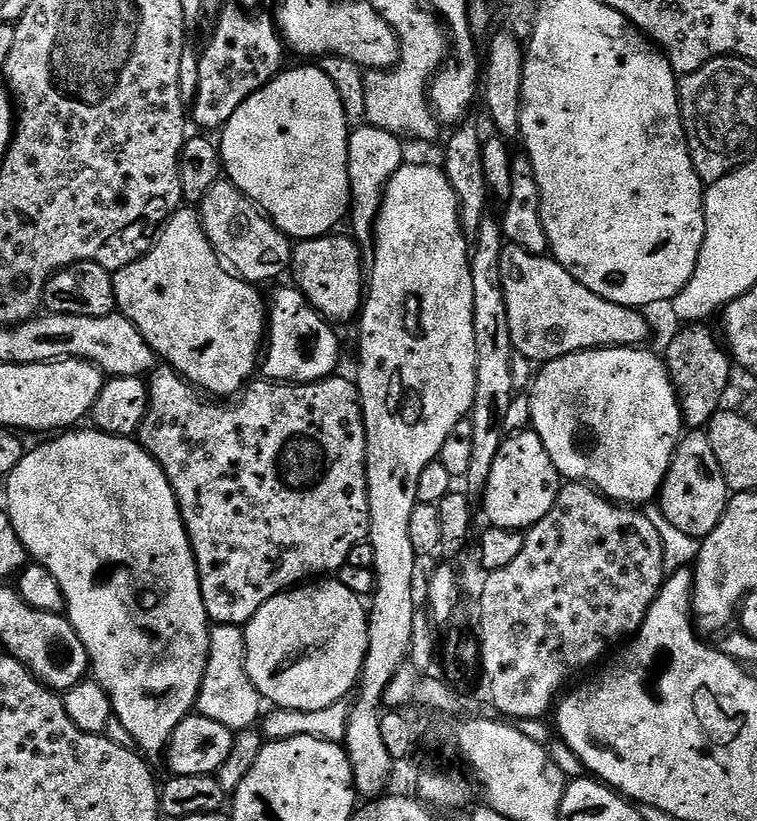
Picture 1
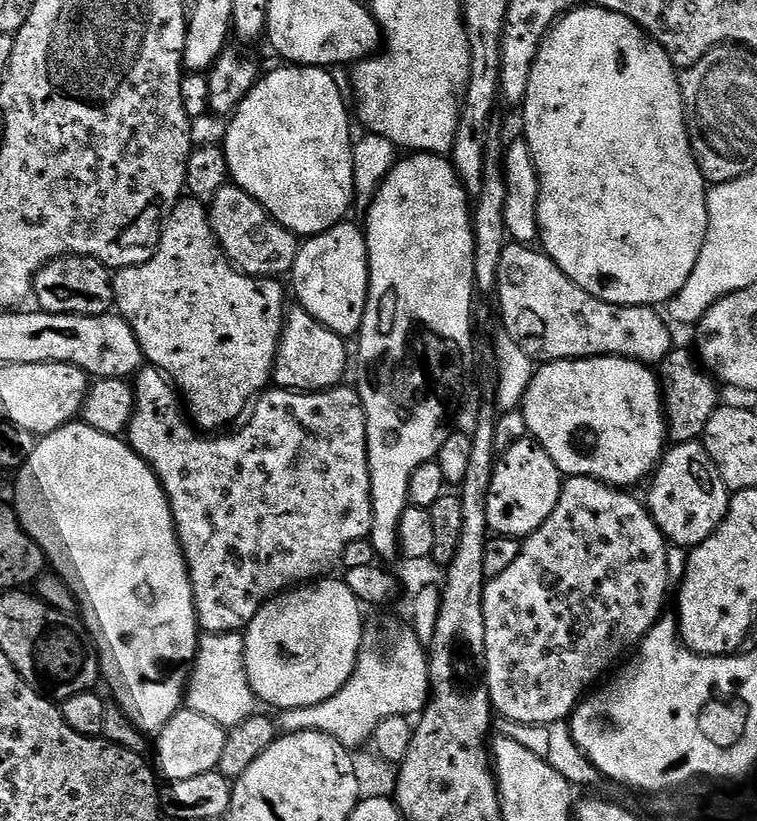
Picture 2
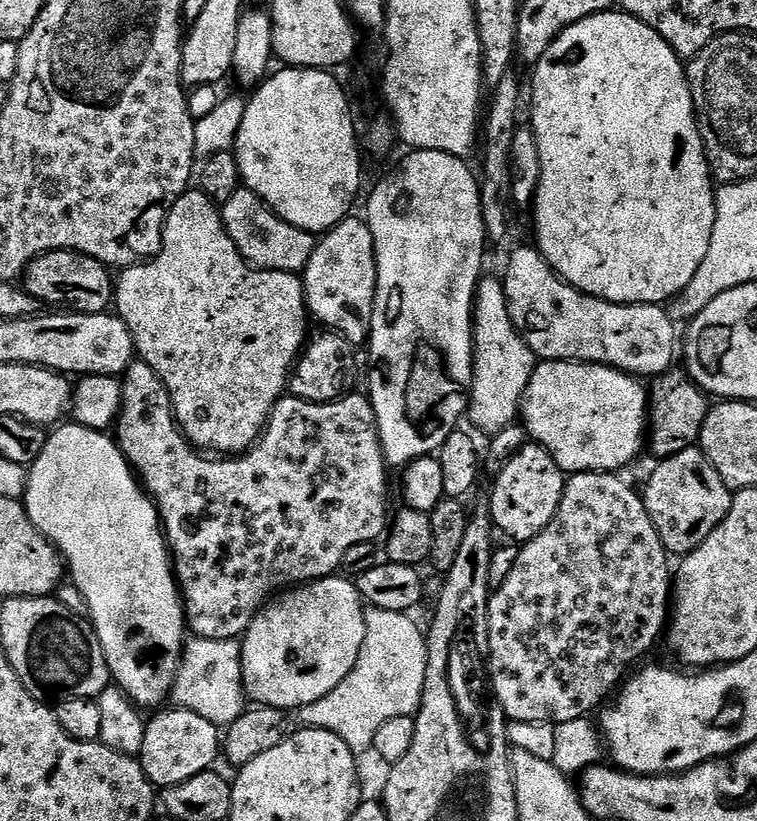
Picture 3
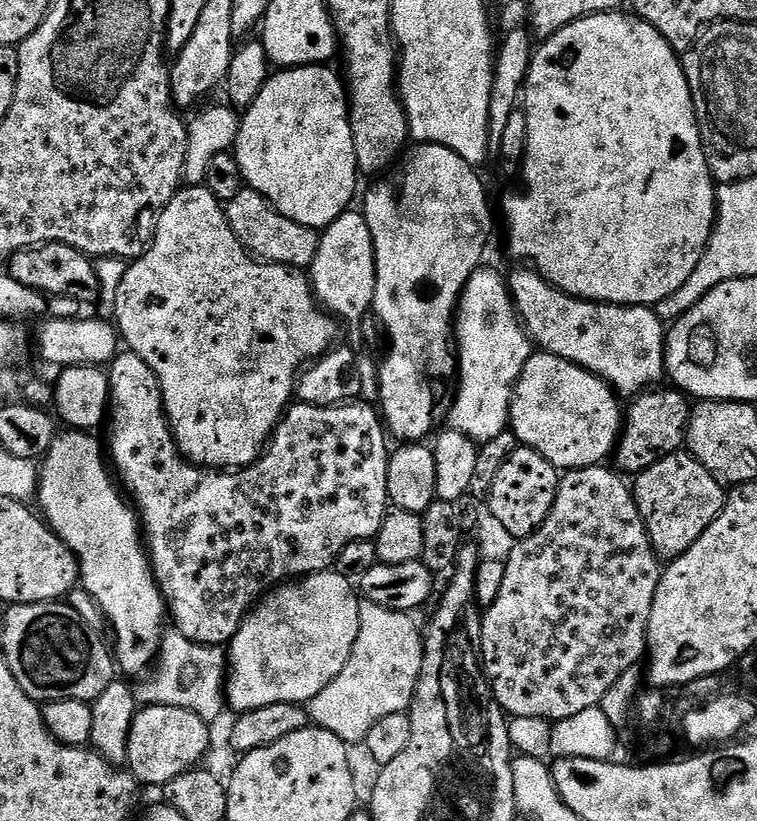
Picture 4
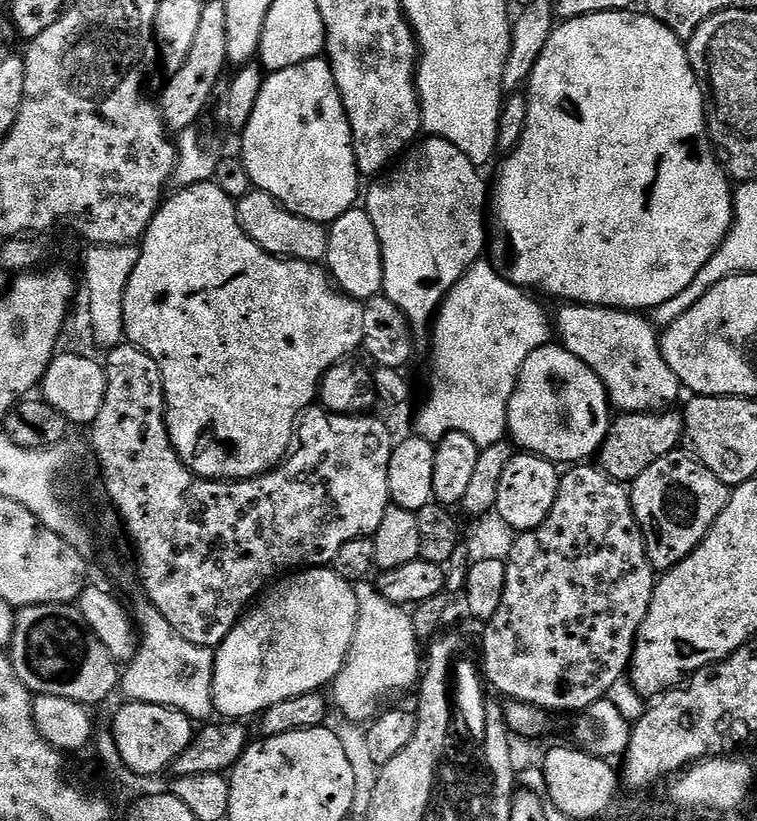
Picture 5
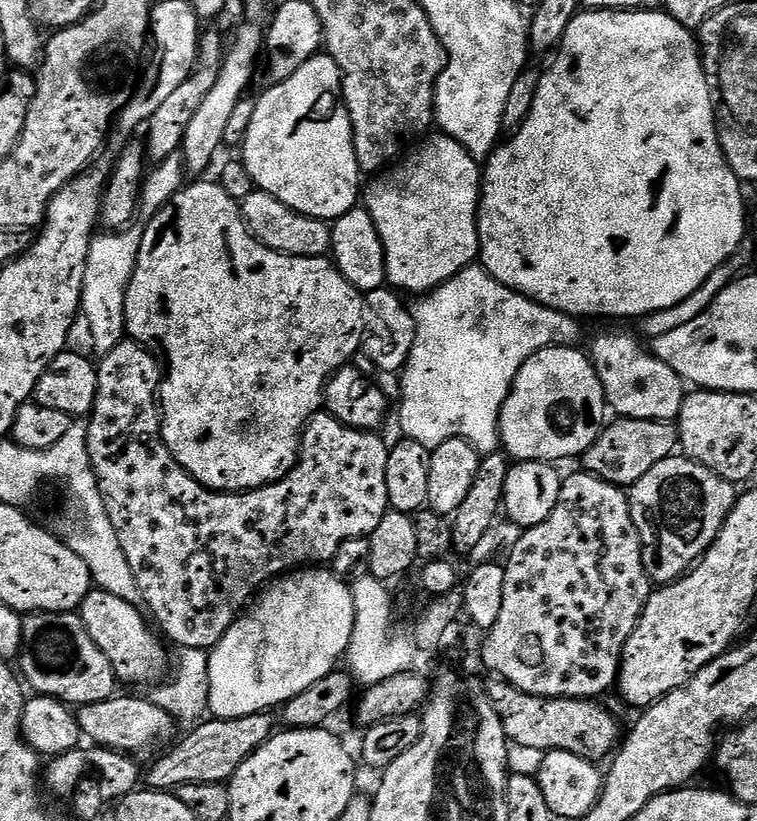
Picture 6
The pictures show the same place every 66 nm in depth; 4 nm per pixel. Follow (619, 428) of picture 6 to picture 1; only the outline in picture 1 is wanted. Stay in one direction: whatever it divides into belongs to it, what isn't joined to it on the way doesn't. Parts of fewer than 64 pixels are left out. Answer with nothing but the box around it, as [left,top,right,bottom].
[662,323,734,430]

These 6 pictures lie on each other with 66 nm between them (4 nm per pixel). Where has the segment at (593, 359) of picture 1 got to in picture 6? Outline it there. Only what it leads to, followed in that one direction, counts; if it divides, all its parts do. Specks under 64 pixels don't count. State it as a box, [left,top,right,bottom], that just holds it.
[500,346,606,462]

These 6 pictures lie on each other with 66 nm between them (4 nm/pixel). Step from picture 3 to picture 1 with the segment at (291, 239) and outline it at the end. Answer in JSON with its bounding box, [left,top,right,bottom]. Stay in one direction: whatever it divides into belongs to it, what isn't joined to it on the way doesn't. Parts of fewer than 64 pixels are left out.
[198,178,293,286]

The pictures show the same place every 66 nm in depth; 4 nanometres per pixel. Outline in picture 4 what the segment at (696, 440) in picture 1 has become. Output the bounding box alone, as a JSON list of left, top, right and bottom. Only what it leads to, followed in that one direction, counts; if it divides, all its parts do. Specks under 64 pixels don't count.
[635,450,725,562]

